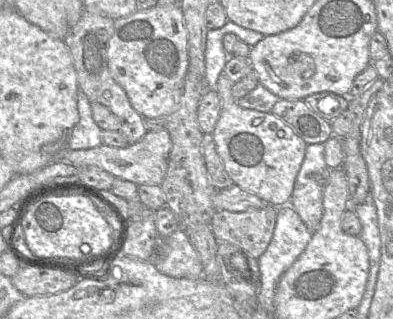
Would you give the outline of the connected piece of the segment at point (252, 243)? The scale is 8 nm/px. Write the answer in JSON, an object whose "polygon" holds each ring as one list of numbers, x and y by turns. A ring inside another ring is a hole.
{"polygon":[[266,205,245,212,218,210,211,222,217,242,239,247,246,255,259,259,274,233,278,209]]}

